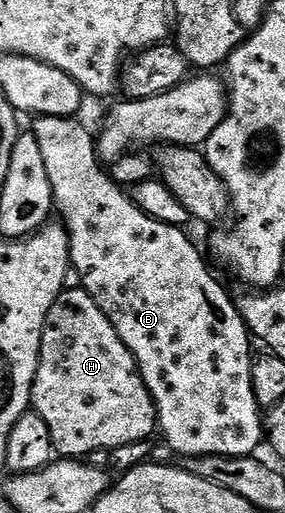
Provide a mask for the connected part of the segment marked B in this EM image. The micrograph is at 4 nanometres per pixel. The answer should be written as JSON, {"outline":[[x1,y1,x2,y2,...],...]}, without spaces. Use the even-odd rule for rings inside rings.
{"outline":[[38,116,31,125,31,131,35,139,39,139,39,148,43,151,43,164,47,166,47,179,51,179,53,188,53,203,56,212,61,213,60,220,69,233,69,259,72,272,77,273,80,288,85,289,95,299,95,303,107,315,113,330,123,339,123,343,131,351,131,355,137,361,137,369,141,372,143,383,153,400,153,406,157,409,157,423,159,433,165,436,165,441,178,453,182,459,191,457,206,457,207,455,219,455,220,457,251,457,263,445,263,409,255,399,255,391,251,387,251,367,255,356,254,350,249,350,251,334,241,312,237,310,234,298,229,298,229,293,213,278,209,270,210,262,199,250,193,246,191,238,185,234,186,230,180,225,168,225,151,215,147,215,133,202,132,196,122,186,113,180,108,172,105,173,103,162,97,152,97,141,80,125,79,120,73,117,47,117]]}

